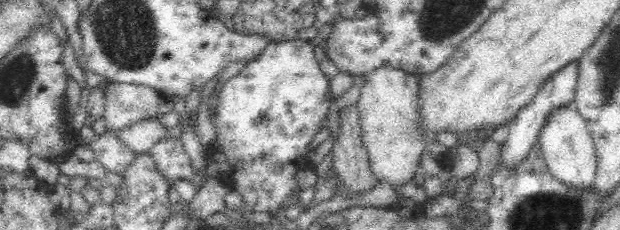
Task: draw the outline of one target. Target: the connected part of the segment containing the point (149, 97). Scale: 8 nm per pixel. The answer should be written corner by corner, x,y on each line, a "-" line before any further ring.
107,82
103,84
103,87
105,91
104,120
107,131
115,132
137,125
141,120
148,120
159,114
161,94
150,86

